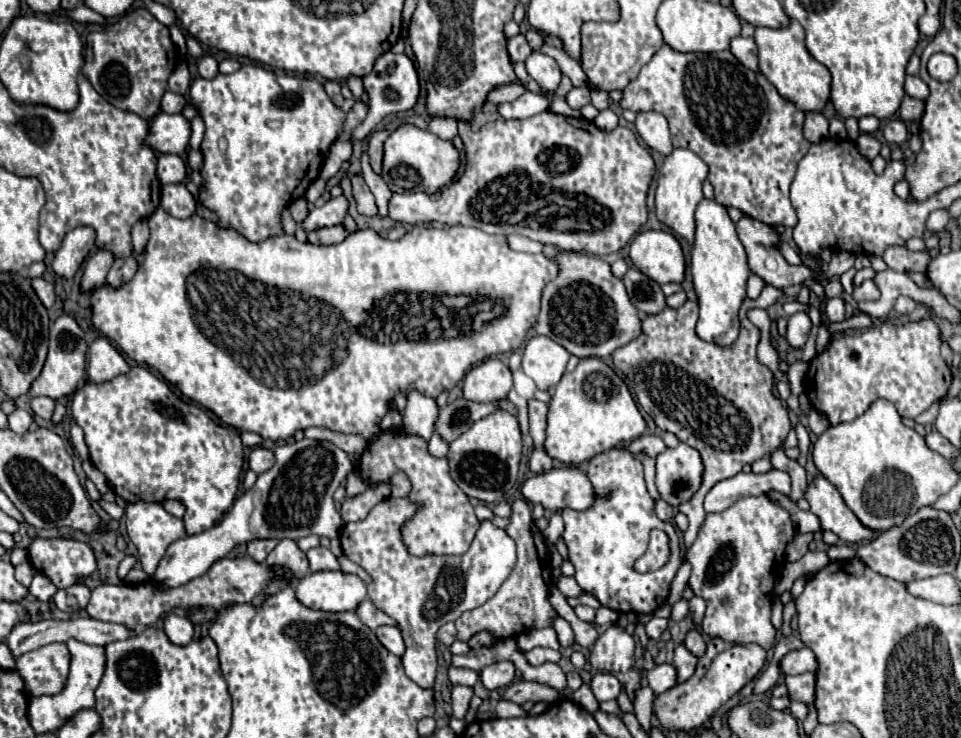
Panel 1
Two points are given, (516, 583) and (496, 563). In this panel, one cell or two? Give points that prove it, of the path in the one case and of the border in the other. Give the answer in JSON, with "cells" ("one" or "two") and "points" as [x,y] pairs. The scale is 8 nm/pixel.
{"cells":"two","points":[[467,611],[484,605],[488,599],[494,597],[515,567],[517,561],[516,543],[513,542],[513,539],[501,525]]}

